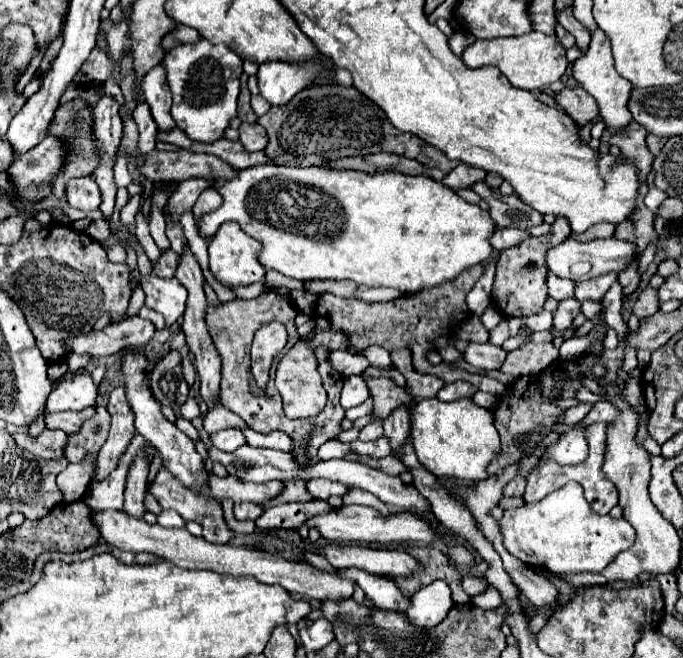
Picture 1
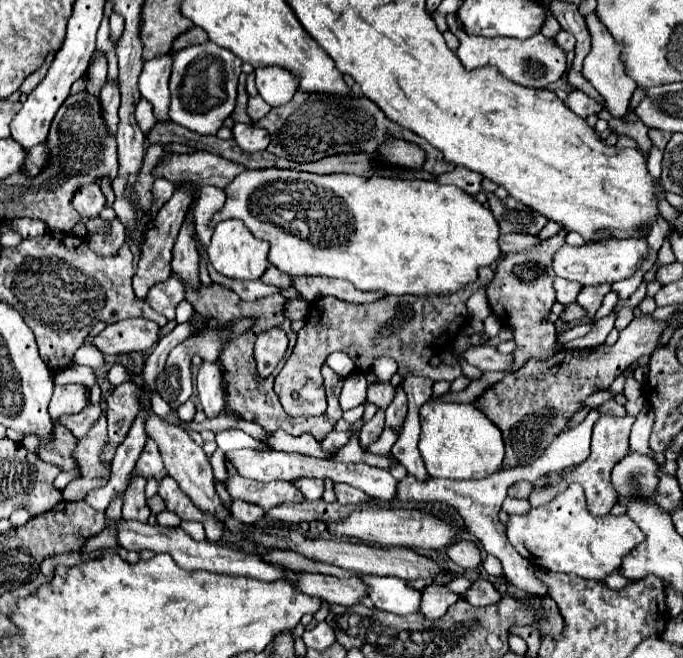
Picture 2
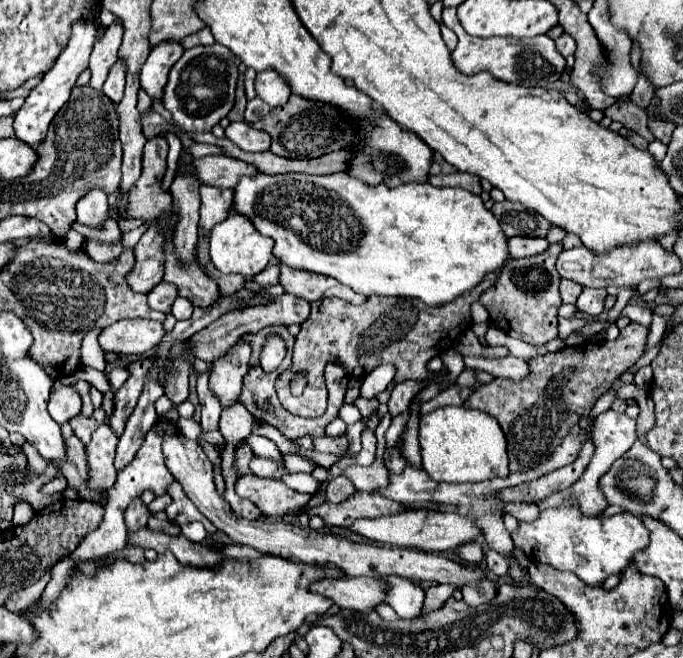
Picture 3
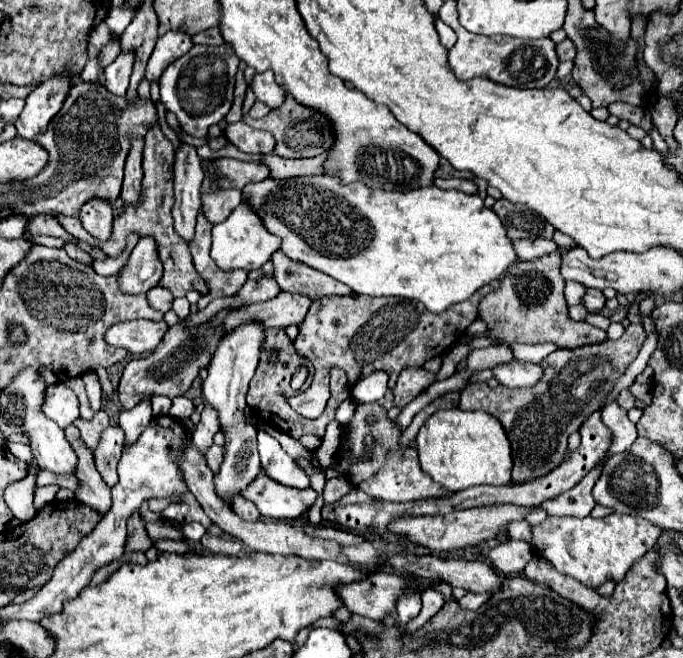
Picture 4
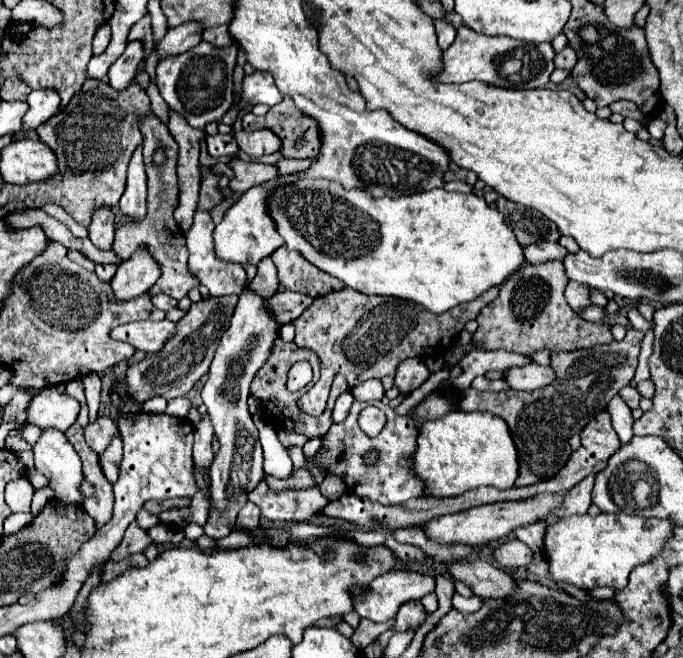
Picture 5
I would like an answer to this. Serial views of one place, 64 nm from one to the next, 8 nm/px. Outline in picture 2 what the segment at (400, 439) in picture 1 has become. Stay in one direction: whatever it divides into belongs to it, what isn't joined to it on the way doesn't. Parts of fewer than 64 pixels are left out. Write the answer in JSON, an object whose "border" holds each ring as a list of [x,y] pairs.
{"border":[[[400,384],[400,386],[396,386],[394,400],[386,408],[386,426],[400,430],[404,418],[406,418],[406,392],[404,392],[404,386]]]}

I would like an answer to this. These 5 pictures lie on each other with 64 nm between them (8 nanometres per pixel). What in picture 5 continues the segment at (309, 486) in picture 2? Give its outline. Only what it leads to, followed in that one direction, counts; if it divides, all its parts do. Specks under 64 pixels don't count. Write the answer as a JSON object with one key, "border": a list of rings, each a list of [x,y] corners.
{"border":[[[248,396],[248,406],[254,416],[254,424],[258,426],[258,432],[260,432],[260,444],[264,450],[264,472],[272,474],[276,478],[290,476],[292,474],[292,460],[290,460],[286,448],[278,442],[274,426],[266,422],[266,418],[264,418],[266,414],[264,414],[260,400],[256,400],[256,396]]]}

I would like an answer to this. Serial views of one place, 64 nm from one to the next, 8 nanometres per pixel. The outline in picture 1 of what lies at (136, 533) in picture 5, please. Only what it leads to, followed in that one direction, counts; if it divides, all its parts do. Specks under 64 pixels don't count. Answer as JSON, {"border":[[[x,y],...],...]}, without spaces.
{"border":[[[142,450],[128,472],[126,490],[124,490],[124,510],[122,510],[124,514],[134,518],[144,518],[144,514],[148,512],[144,506],[146,478],[148,478],[148,462],[144,460],[144,450]]]}

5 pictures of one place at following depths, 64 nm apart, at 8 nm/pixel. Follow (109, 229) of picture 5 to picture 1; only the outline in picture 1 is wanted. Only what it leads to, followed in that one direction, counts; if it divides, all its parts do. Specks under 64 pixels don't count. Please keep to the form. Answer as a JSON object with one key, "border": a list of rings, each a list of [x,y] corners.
{"border":[[[80,178],[80,180],[72,180],[72,184],[68,184],[68,192],[66,192],[68,204],[72,208],[78,210],[98,210],[100,208],[100,188],[98,184],[90,178]]]}

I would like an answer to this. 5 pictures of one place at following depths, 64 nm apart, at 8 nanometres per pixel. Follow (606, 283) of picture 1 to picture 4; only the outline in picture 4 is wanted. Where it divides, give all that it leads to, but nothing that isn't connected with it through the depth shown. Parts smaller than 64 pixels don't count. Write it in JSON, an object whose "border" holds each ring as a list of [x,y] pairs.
{"border":[[[588,290],[586,296],[584,296],[584,306],[590,310],[590,312],[600,312],[606,304],[606,298],[600,290]]]}

